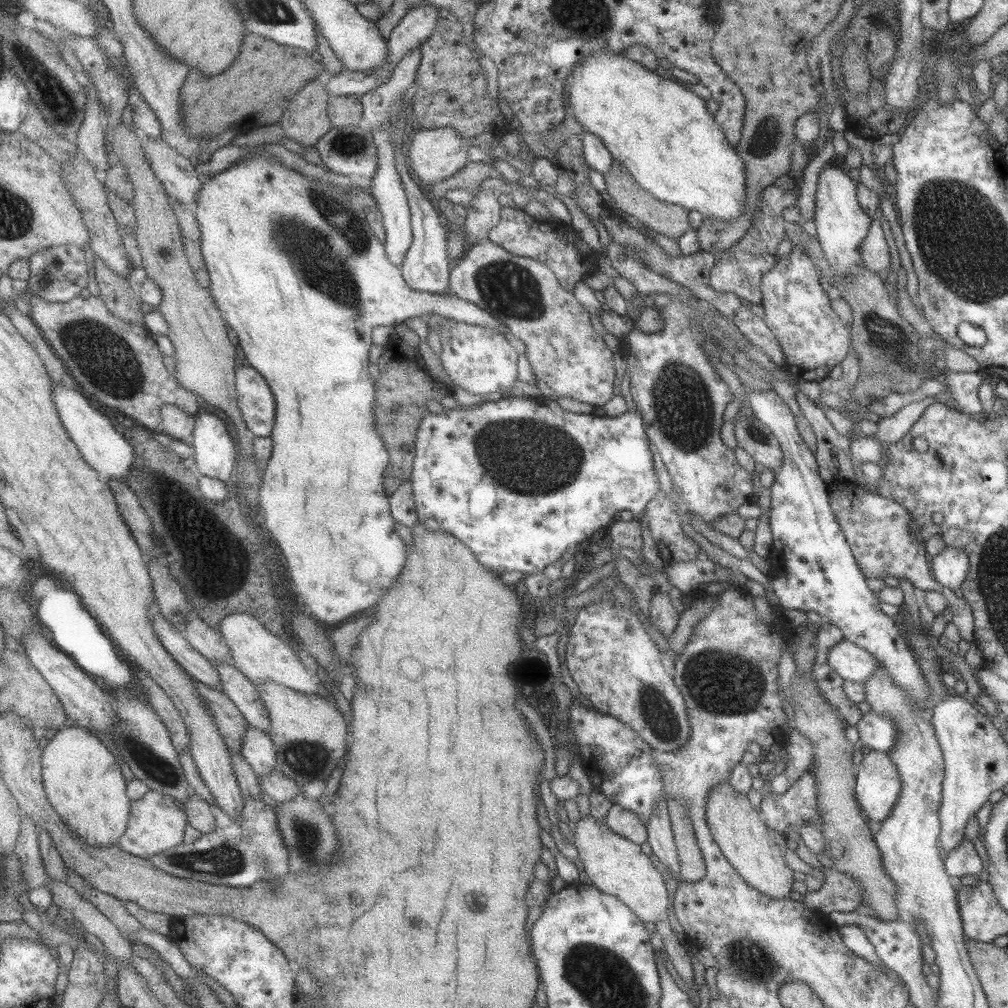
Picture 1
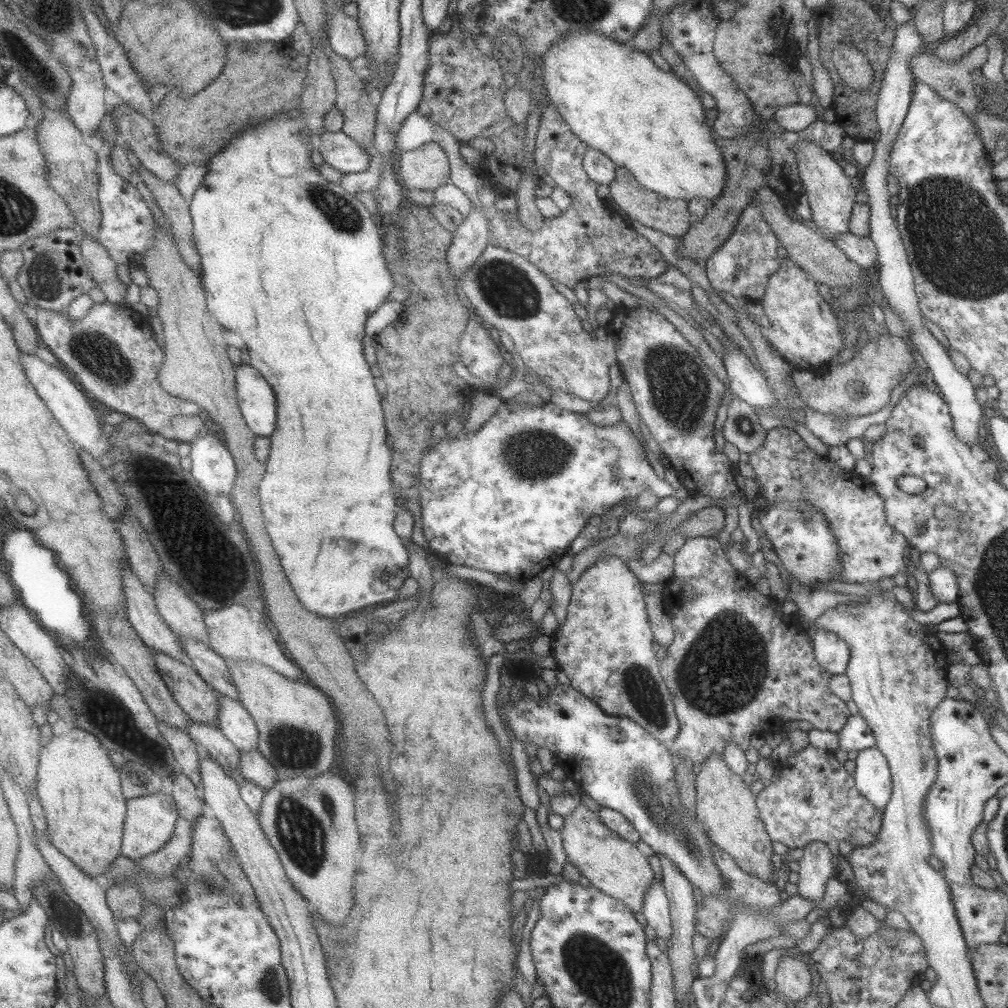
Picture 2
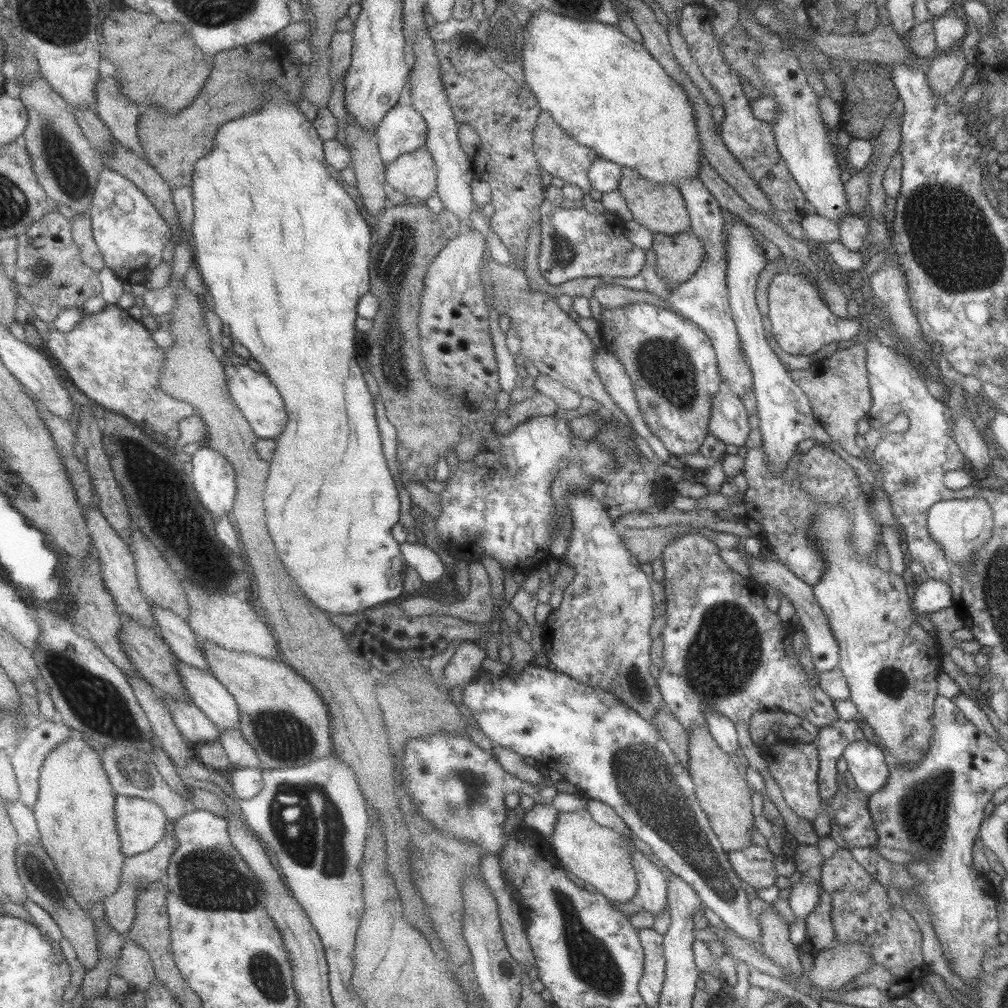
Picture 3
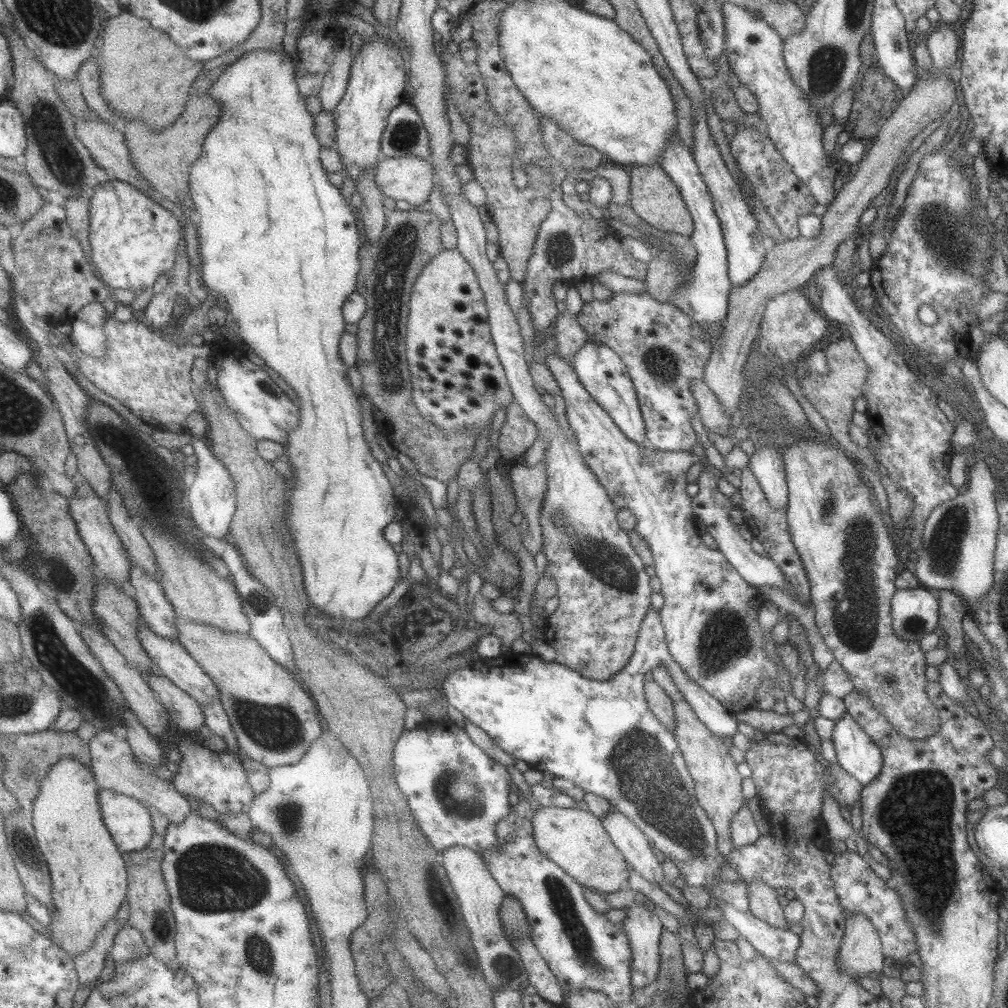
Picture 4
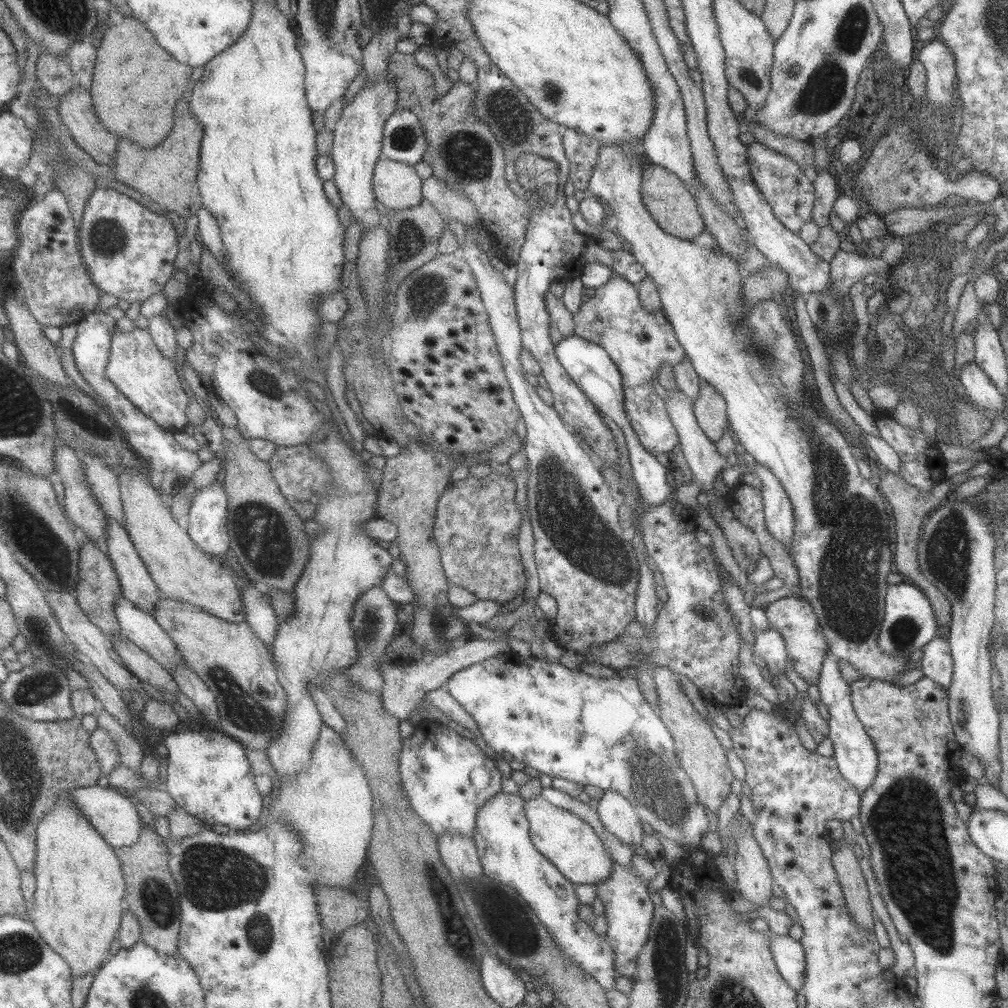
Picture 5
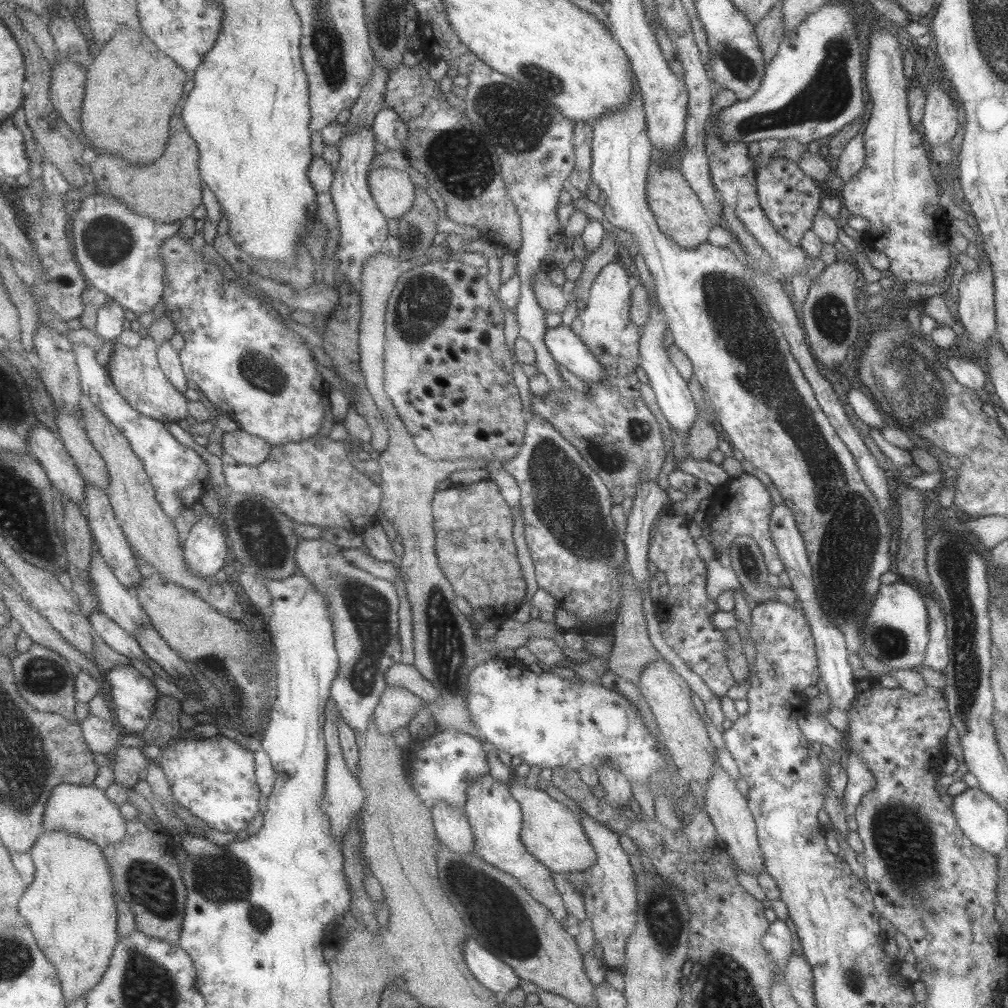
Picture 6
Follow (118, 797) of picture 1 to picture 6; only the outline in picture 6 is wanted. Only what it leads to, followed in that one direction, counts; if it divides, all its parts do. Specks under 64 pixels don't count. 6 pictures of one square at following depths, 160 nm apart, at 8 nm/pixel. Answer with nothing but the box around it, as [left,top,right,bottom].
[19,830,117,1005]

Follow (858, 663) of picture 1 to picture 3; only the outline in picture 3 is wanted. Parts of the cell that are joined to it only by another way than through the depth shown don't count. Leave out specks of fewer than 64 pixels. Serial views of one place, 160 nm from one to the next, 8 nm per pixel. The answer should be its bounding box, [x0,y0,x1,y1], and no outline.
[747,555,839,672]

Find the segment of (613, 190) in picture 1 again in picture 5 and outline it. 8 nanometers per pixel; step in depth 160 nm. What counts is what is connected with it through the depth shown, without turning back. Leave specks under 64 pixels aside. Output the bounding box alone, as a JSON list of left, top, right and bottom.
[641,165,704,242]

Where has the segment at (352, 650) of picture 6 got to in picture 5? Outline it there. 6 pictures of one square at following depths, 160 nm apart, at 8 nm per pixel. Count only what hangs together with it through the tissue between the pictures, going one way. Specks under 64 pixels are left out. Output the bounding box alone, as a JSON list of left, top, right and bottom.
[348,586,399,691]

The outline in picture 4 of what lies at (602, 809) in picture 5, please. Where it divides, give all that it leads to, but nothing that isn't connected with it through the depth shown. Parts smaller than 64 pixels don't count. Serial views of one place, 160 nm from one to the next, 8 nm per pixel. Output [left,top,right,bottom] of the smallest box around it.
[600,808,665,884]

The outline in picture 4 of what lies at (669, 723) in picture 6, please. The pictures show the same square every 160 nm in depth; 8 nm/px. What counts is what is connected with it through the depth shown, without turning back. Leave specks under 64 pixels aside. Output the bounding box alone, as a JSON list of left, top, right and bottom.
[651,665,744,856]

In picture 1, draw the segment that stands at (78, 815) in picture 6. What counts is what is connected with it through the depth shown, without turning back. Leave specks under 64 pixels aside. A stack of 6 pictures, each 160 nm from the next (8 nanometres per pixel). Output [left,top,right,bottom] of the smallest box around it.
[116,790,188,859]

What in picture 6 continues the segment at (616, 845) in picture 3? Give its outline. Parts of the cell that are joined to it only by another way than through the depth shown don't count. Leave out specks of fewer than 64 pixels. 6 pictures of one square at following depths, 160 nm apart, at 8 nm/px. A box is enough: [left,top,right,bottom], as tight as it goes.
[507,776,593,873]

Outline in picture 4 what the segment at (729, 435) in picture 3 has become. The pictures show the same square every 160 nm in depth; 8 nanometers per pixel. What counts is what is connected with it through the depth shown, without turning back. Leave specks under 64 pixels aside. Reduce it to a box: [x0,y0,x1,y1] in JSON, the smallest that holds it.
[689,379,731,437]

